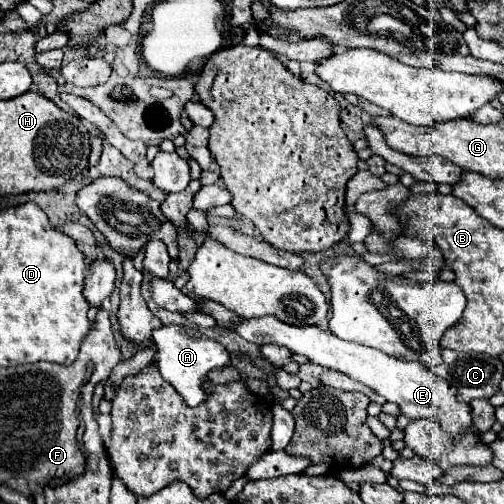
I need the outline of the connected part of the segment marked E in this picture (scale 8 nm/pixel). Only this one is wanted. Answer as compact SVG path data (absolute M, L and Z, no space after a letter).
M272 316L264 318L250 318L242 320L236 326L236 332L246 338L248 342L254 342L258 346L264 344L278 344L288 348L292 354L302 354L310 362L320 364L324 368L336 370L340 374L346 374L348 378L362 382L376 390L380 396L384 396L388 402L394 402L400 406L402 414L410 420L416 418L436 418L442 424L442 430L450 436L462 436L462 434L474 434L480 438L480 430L472 424L472 408L466 402L456 400L456 386L448 384L444 378L432 374L428 368L424 368L420 362L408 362L394 356L388 356L376 348L362 346L358 342L346 342L336 338L332 332L320 328L320 326L290 326L284 324Z

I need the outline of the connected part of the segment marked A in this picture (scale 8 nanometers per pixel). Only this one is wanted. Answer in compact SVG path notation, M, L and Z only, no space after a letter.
M168 324L152 330L152 340L158 346L158 368L162 372L162 378L178 390L178 394L184 398L188 406L198 406L200 402L204 402L206 394L202 390L202 382L208 376L208 372L212 368L222 368L230 364L230 354L226 352L226 348L198 330Z

